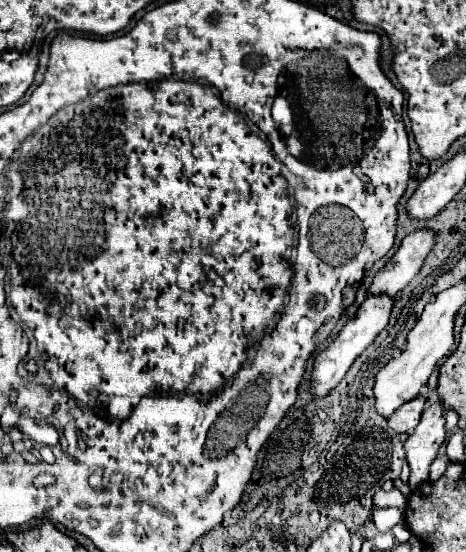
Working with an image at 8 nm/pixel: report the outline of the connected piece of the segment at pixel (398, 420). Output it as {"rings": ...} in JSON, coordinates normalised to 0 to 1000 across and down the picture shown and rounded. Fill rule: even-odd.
{"rings":[[[906,716],[867,730],[867,737],[854,737],[845,745],[845,752],[837,752],[833,770],[854,784],[884,784],[901,763],[901,752],[906,752],[914,730],[918,730],[918,723]]]}

